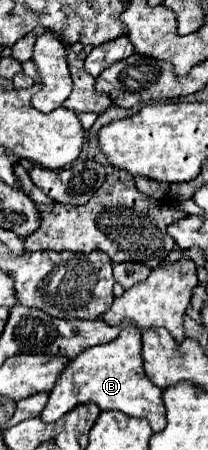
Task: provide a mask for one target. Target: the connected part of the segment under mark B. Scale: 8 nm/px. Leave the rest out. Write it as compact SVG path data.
M128 326L120 336L108 344L94 346L84 350L84 354L70 360L68 368L58 378L56 386L50 392L48 406L40 418L44 422L54 422L78 404L94 402L100 410L120 410L128 416L146 418L154 432L164 430L166 426L166 408L162 402L162 390L152 384L144 372L142 364L142 334L138 328Z

